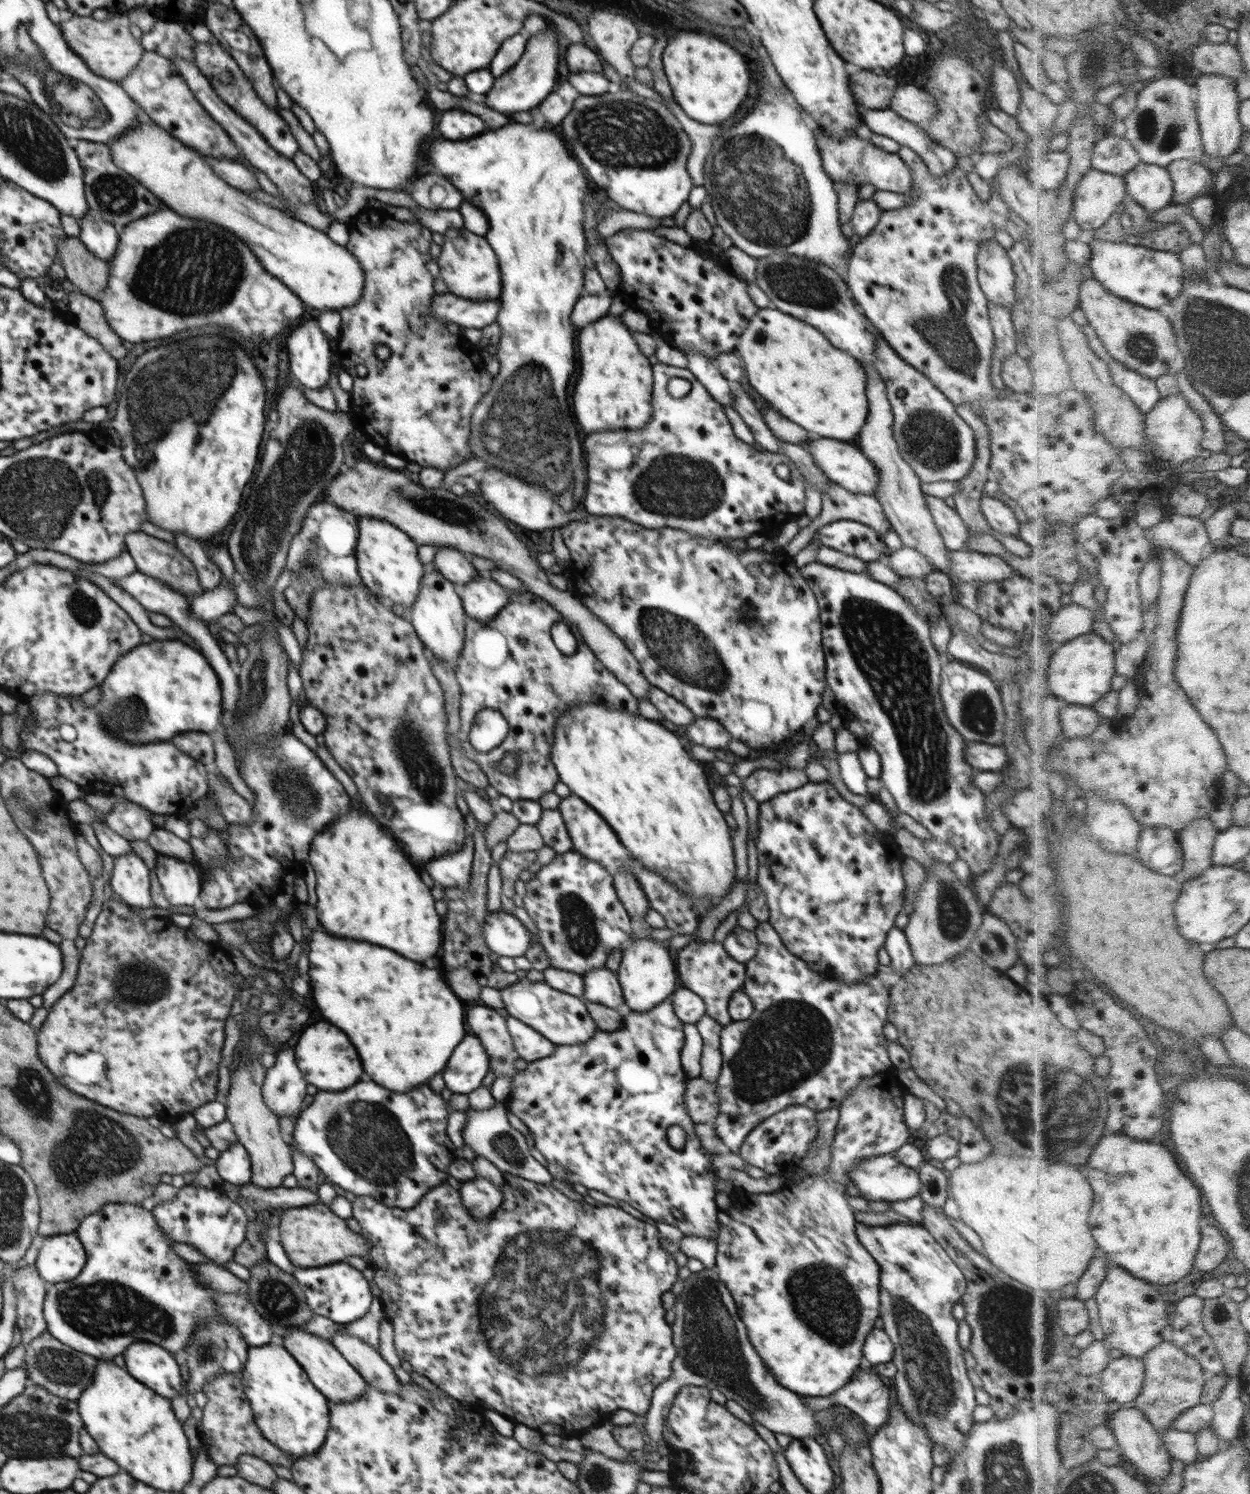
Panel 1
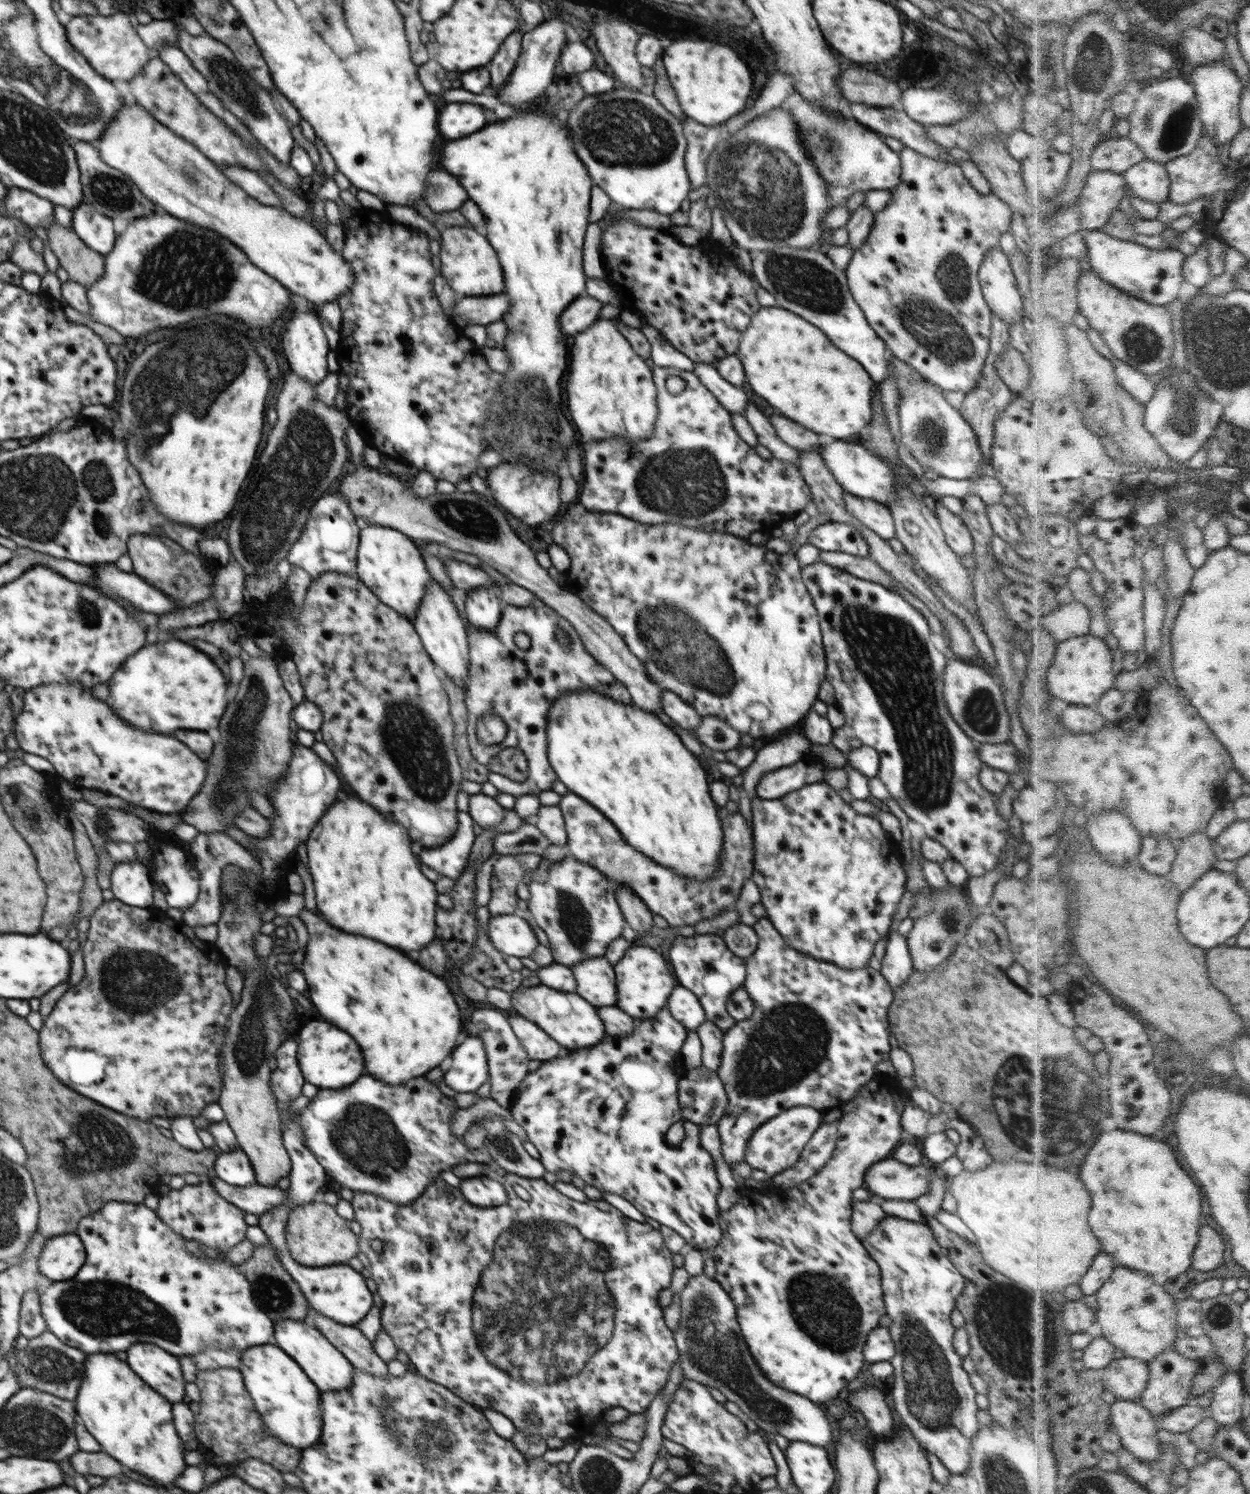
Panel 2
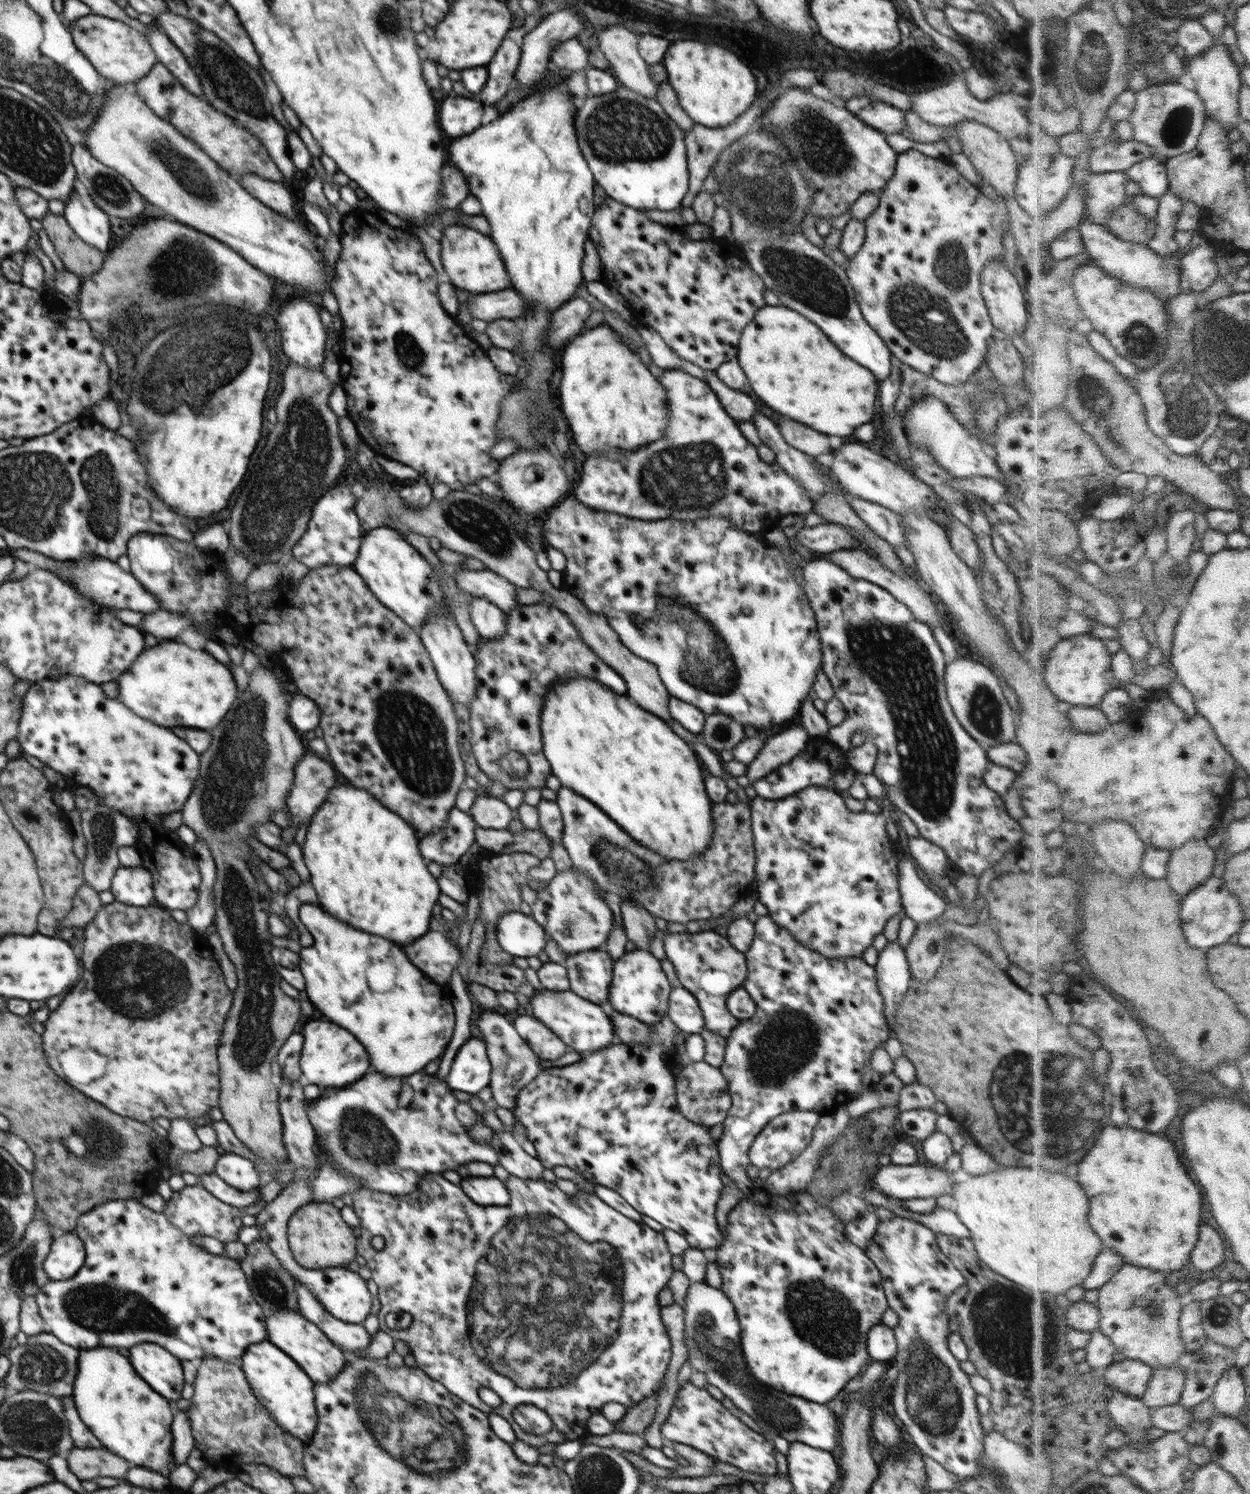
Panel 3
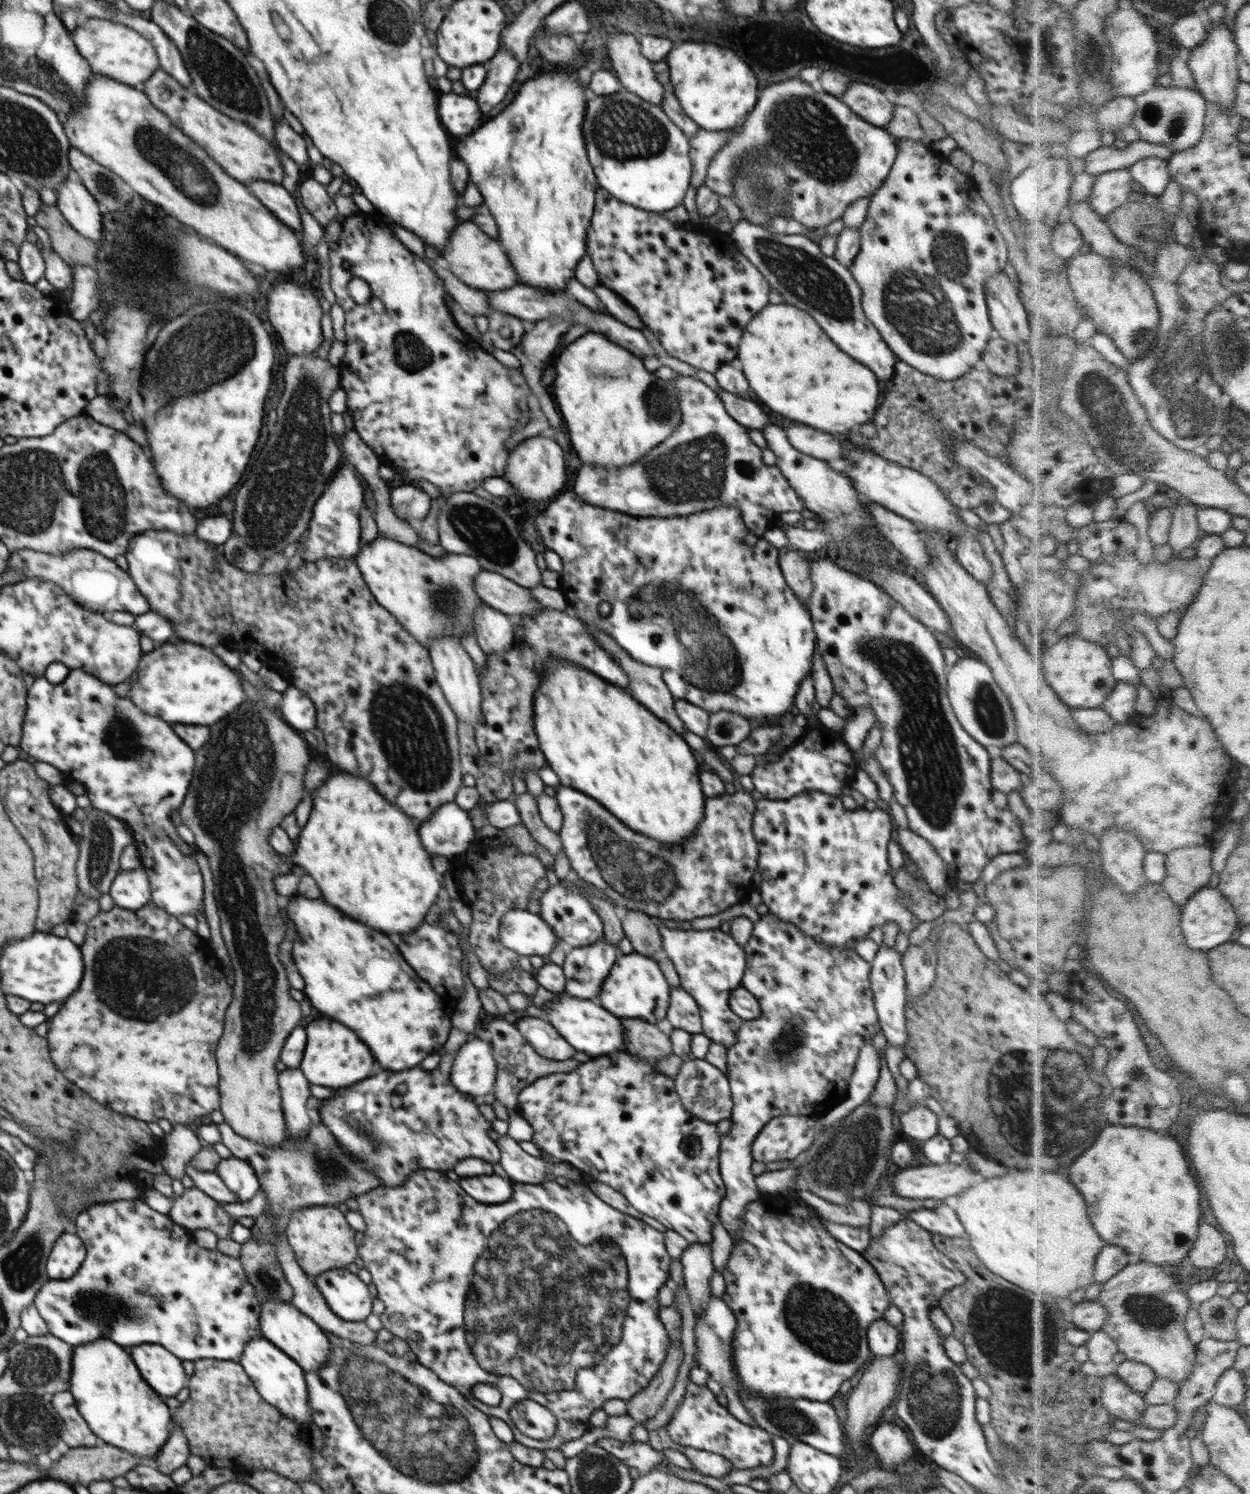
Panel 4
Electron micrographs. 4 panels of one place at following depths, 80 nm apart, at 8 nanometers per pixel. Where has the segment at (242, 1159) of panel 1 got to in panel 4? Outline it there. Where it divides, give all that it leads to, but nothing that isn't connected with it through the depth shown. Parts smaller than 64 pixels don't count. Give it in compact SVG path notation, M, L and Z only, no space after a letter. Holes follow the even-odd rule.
M234 1155L221 1159L215 1172L218 1173L225 1186L236 1194L241 1204L249 1202L261 1189L257 1174L250 1163Z

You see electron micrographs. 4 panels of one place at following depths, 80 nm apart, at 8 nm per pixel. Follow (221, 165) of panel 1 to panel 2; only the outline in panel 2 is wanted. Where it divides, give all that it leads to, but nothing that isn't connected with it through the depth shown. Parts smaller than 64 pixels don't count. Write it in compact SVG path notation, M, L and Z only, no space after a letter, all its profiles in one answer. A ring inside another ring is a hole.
M218 166L223 175L236 183L246 194L255 198L266 206L282 207L278 195L266 185L256 171L248 170L241 166Z

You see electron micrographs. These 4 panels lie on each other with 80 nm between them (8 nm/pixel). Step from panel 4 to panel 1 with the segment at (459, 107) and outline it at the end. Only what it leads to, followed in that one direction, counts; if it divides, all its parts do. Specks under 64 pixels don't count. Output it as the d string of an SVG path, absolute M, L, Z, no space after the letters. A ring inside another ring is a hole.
M450 110L438 122L438 130L448 140L461 141L485 131L485 122L482 122L478 116L468 114L468 112Z

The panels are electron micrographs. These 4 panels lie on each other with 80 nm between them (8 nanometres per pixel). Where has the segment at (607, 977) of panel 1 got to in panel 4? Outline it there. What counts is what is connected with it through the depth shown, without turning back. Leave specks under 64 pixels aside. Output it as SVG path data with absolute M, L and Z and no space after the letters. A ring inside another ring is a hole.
M604 937L594 944L574 948L568 955L565 956L565 961L562 966L566 977L564 991L550 992L544 989L542 986L539 986L533 997L533 1004L536 1007L541 1008L548 1001L559 999L562 997L562 995L597 1002L601 991L600 989L602 989L602 983L604 983L604 980L606 980L606 977L610 974L611 968L614 966L618 956L620 956L618 947L610 945L610 943L608 943Z

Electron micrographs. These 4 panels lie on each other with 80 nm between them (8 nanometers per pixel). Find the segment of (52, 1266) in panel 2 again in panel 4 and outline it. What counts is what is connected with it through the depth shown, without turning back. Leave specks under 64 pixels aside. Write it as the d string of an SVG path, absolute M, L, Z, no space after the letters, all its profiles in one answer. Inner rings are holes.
M73 1230L58 1237L46 1263L50 1279L66 1280L76 1274L86 1258L86 1248L80 1239Z

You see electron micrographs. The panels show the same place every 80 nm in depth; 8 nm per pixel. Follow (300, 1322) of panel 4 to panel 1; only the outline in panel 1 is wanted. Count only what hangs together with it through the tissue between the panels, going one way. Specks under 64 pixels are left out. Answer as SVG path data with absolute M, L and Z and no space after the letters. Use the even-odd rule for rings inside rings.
M302 1326L288 1327L289 1332L283 1338L286 1350L307 1372L310 1382L331 1402L352 1402L367 1392L367 1382L362 1375L344 1358L344 1355L332 1344L331 1340L322 1340L319 1336L306 1333Z

